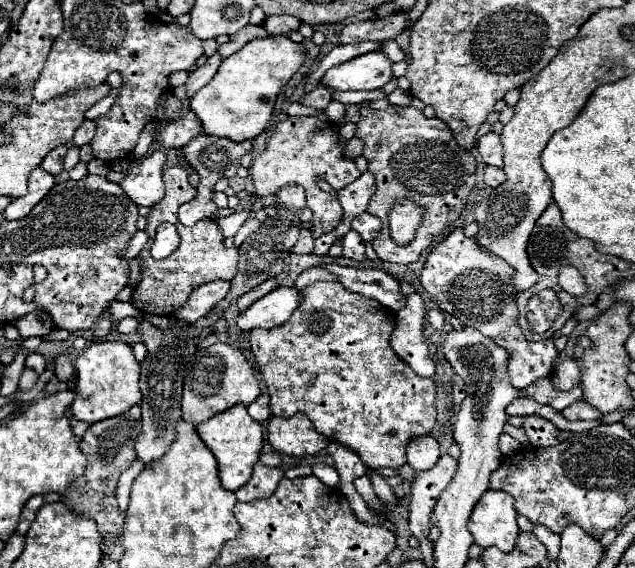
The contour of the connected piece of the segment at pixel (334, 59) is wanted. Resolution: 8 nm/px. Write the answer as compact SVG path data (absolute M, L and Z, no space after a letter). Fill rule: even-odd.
M360 41L360 43L352 43L352 45L338 45L338 47L334 47L334 49L318 63L316 71L312 71L312 73L308 75L306 85L312 85L312 87L320 85L320 79L324 77L324 73L326 73L330 67L342 65L342 63L346 63L346 61L358 57L358 55L364 55L364 53L368 53L368 51L378 49L378 47L380 47L380 43L372 43L372 41Z

